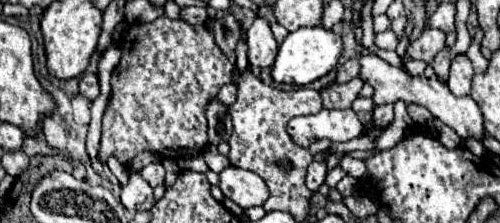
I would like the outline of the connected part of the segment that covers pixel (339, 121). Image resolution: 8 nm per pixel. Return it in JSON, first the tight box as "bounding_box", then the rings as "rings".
{"bounding_box":[288,109,362,147],"rings":[[[322,109],[310,117],[294,117],[288,125],[298,145],[308,147],[318,139],[350,141],[362,135],[362,123],[352,109]]]}

